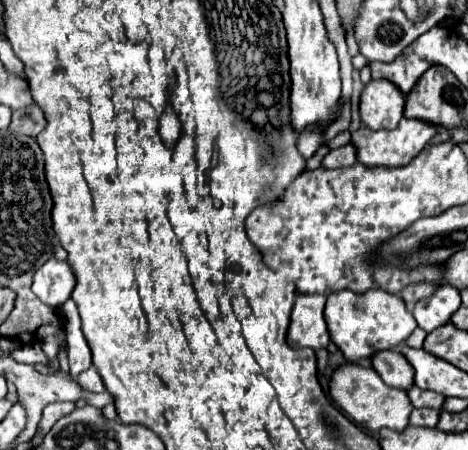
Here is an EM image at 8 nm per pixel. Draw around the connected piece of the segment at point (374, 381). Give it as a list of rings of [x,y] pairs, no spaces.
[[[342,364],[336,368],[330,378],[330,397],[356,426],[368,432],[378,432],[380,428],[402,432],[408,426],[408,418],[414,408],[404,390],[384,384],[372,366],[362,364]]]

